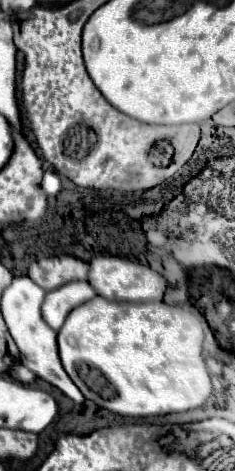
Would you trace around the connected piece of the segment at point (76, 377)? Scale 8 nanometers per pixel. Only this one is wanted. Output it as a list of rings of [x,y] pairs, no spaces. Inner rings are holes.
[[[96,295],[78,305],[58,331],[60,359],[86,399],[122,417],[154,417],[198,409],[212,395],[202,357],[204,331],[190,313],[164,301],[126,303]]]

